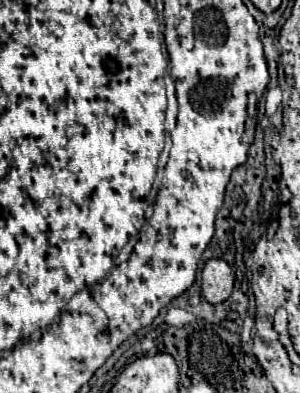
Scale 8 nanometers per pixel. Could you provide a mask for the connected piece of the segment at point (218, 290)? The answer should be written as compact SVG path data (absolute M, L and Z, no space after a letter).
M211 259L205 263L203 271L203 297L217 305L223 303L233 293L233 271L223 259Z

